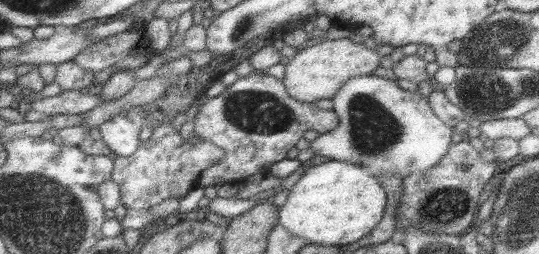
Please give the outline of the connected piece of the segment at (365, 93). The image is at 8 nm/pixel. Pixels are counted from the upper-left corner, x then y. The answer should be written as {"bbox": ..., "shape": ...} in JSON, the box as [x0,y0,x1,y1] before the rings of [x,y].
{"bbox":[309,74,452,179],"shape":[[[373,74],[351,77],[330,100],[338,124],[309,143],[313,155],[360,165],[373,176],[397,175],[403,179],[405,175],[427,171],[449,149],[452,129],[431,111],[428,98],[418,91],[401,89],[395,81]]]}

